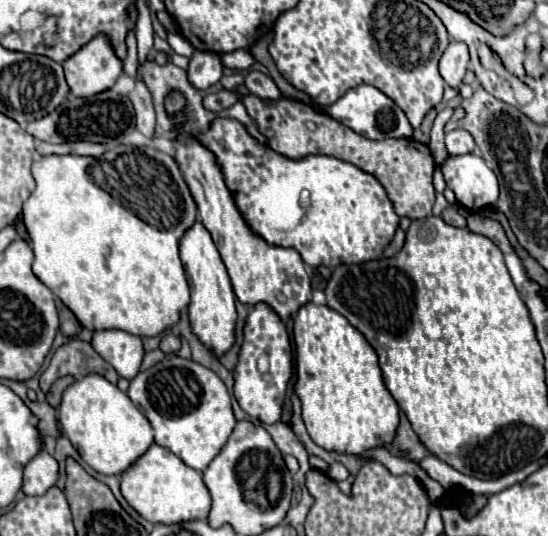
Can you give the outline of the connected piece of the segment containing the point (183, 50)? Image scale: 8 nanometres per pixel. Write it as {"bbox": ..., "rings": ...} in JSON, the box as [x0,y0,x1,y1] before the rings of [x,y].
{"bbox":[167,31,194,58],"rings":[[[167,31],[167,41],[174,52],[190,58],[194,52],[194,47],[179,33],[169,33]]]}

